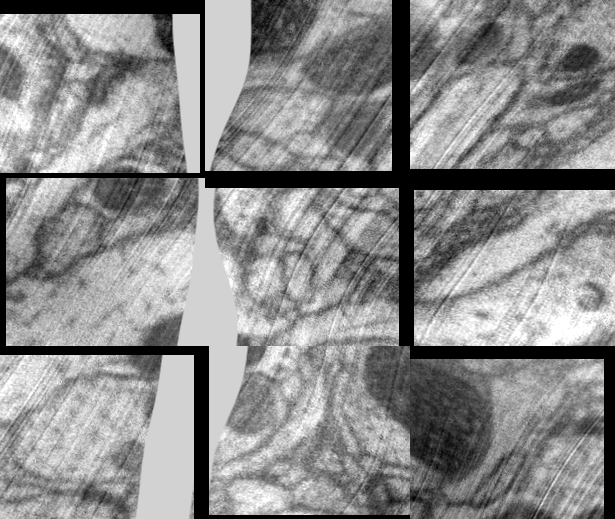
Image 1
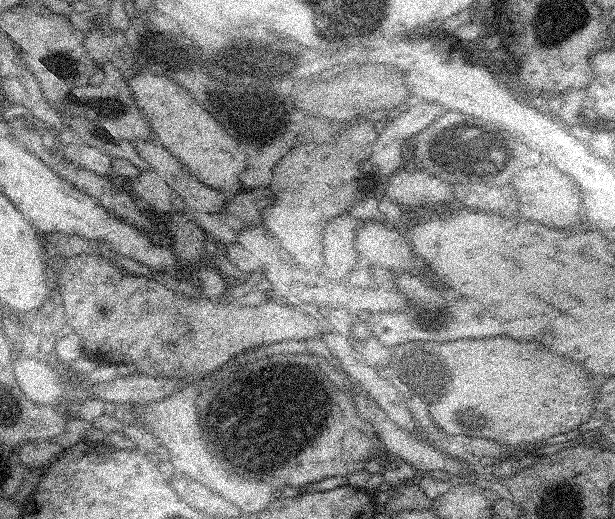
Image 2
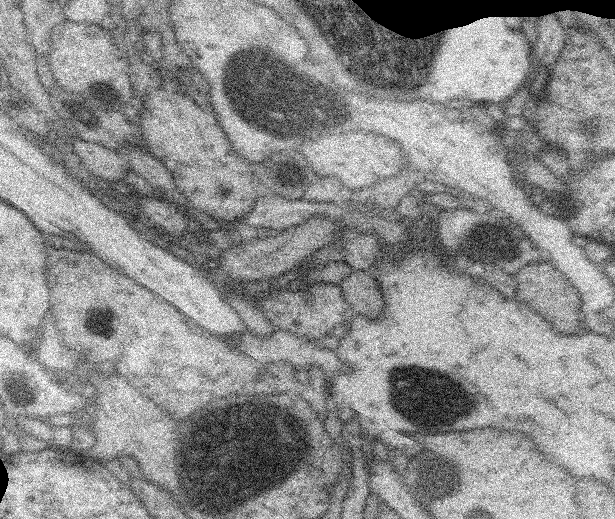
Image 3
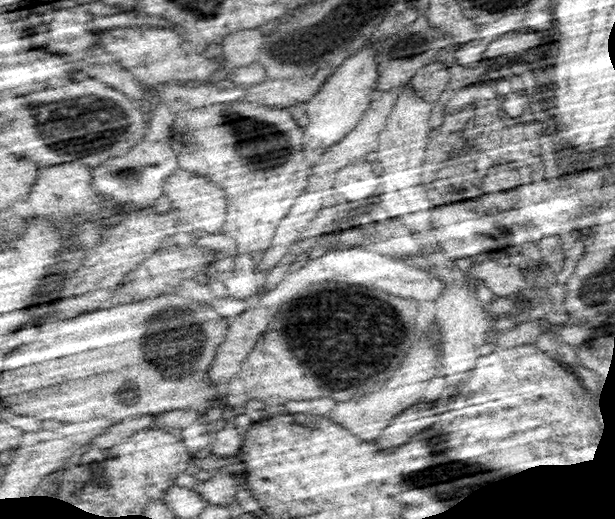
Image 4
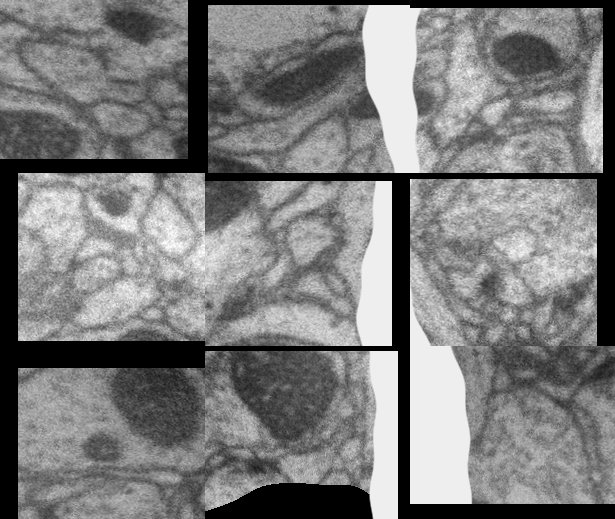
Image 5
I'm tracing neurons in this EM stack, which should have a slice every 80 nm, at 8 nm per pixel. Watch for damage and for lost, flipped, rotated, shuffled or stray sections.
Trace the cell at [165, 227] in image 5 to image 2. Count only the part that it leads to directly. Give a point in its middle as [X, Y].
[341, 257]

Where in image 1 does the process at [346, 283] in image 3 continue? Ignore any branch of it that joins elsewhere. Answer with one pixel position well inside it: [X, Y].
[264, 279]

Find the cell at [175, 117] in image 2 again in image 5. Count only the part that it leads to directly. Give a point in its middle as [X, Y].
[319, 157]

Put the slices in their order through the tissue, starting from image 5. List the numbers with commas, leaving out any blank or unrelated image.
5, 4, 2, 1, 3

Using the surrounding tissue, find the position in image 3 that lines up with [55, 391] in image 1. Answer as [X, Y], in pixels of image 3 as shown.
[537, 446]

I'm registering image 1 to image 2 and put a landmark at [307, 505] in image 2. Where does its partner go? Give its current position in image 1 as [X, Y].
[412, 509]

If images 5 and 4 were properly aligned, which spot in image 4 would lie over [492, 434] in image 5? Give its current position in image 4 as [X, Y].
[482, 400]

